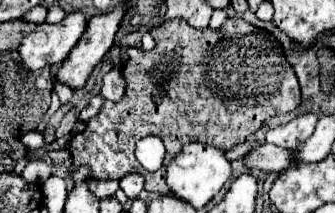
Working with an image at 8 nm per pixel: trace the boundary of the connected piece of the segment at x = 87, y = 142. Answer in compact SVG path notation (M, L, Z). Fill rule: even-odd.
M230 17L220 29L210 29L210 27L206 27L206 29L194 29L194 27L190 27L186 21L168 21L168 23L164 23L164 25L156 27L156 29L152 29L150 33L152 33L152 37L154 37L154 41L156 41L156 47L154 47L152 51L142 51L140 47L130 47L130 49L128 49L128 61L126 61L126 65L124 65L124 69L122 69L124 79L126 79L124 97L122 97L120 101L116 101L116 103L114 103L114 101L104 101L100 113L98 113L96 117L92 117L92 119L86 123L86 129L82 131L82 135L78 133L78 135L72 137L72 141L70 141L70 153L72 153L72 157L74 157L72 169L76 169L76 167L80 167L80 165L86 163L86 165L92 167L92 177L94 177L94 179L118 179L118 181L120 181L122 177L126 177L128 173L140 173L140 175L146 179L146 181L144 181L144 189L146 189L146 191L154 191L154 193L166 195L166 193L168 193L168 185L166 185L166 165L176 157L176 153L178 153L188 141L208 141L210 145L216 145L216 147L220 147L220 149L232 149L234 145L244 143L248 135L256 133L268 117L294 111L294 109L300 105L300 85L298 85L296 75L294 75L294 69L292 69L292 65L288 63L282 45L278 45L276 39L274 39L274 35L268 33L266 29L254 27L254 25L250 25L248 21L244 21L244 19L232 19L232 17ZM148 135L158 135L158 137L164 141L164 147L166 147L164 165L162 165L156 173L148 173L146 169L142 169L142 165L140 165L140 163L136 161L136 157L134 157L134 145L136 145L136 141L140 141L140 139L144 139L144 137L148 137Z

